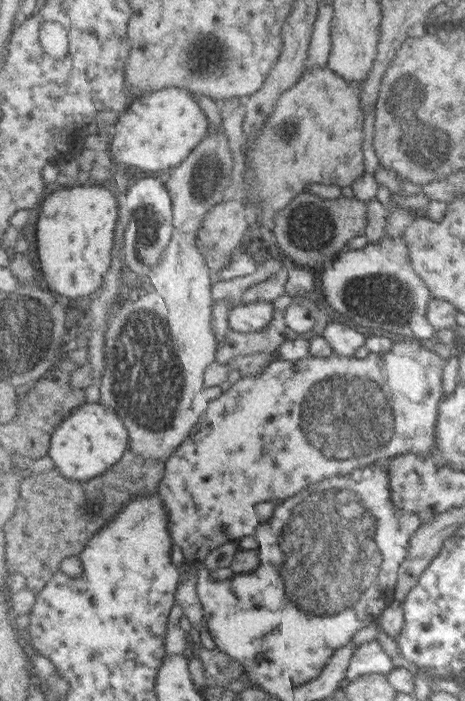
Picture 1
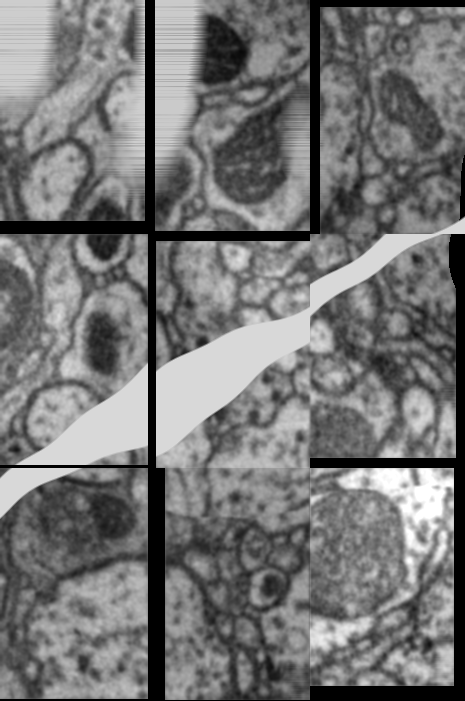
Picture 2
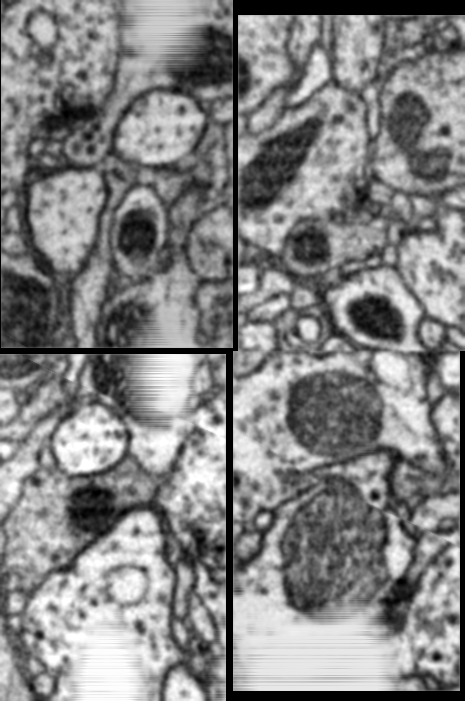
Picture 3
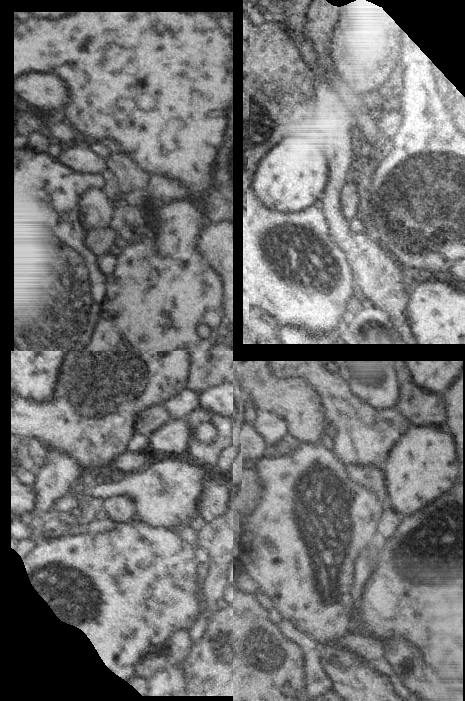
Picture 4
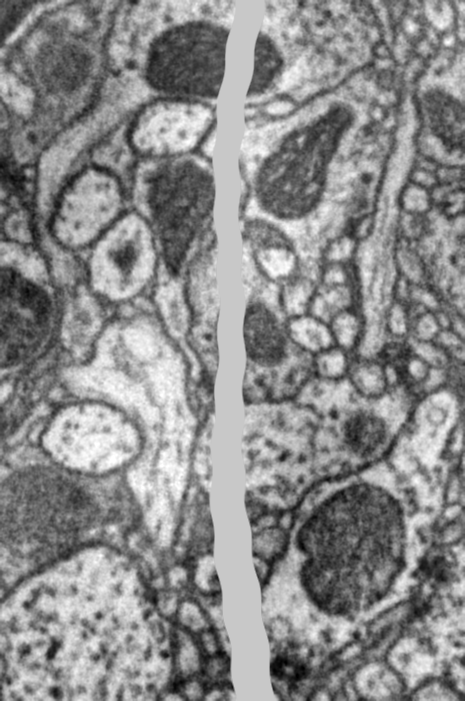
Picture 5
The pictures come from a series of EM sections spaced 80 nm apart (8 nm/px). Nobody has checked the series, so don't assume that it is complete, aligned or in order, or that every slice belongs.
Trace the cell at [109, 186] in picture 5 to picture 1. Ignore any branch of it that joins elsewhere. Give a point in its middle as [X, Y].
[75, 241]

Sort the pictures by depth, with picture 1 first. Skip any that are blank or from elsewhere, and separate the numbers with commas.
1, 3, 4, 2, 5

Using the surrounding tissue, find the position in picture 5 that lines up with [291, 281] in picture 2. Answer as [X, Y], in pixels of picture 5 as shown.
[324, 284]

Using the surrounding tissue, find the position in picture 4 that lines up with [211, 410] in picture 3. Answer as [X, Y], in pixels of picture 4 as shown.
[208, 325]

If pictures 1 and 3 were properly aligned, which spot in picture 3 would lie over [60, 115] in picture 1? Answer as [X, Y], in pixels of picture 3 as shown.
[48, 97]

